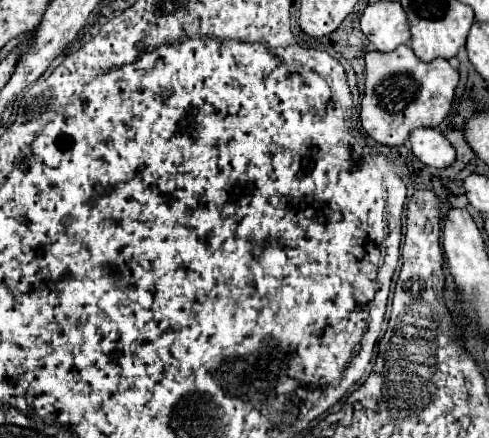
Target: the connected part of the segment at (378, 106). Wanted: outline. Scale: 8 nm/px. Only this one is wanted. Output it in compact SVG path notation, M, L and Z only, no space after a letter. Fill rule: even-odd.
M408 45L390 53L366 53L366 89L360 105L360 123L364 131L382 145L400 147L410 133L420 127L440 127L450 115L458 87L458 71L446 59L422 63Z

